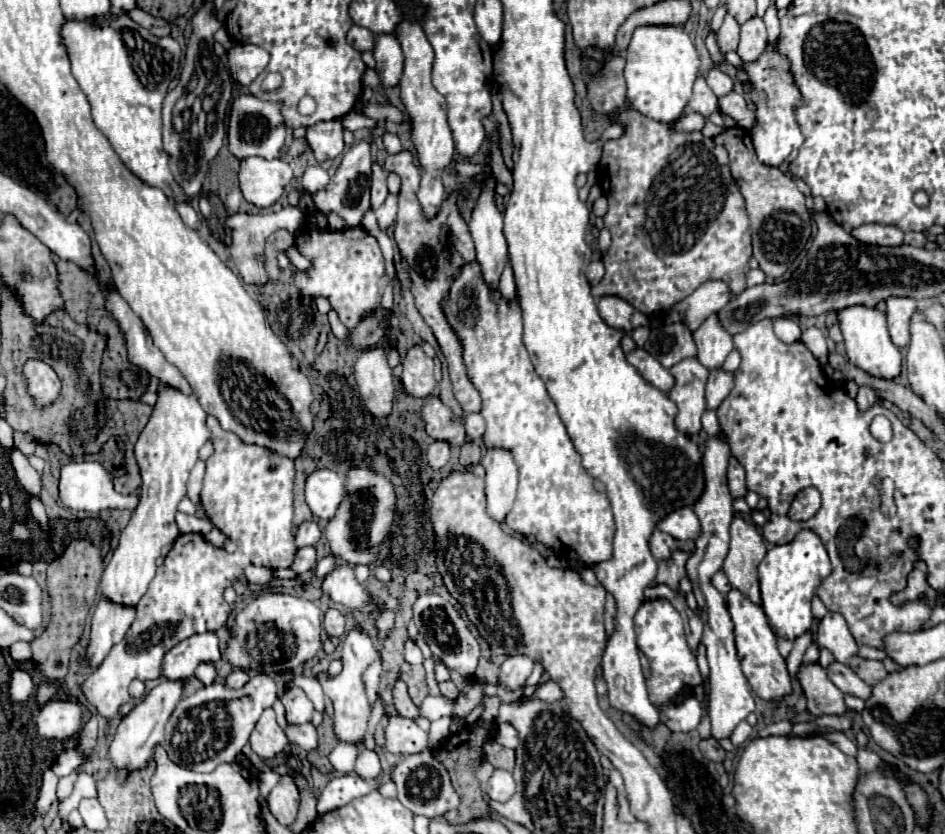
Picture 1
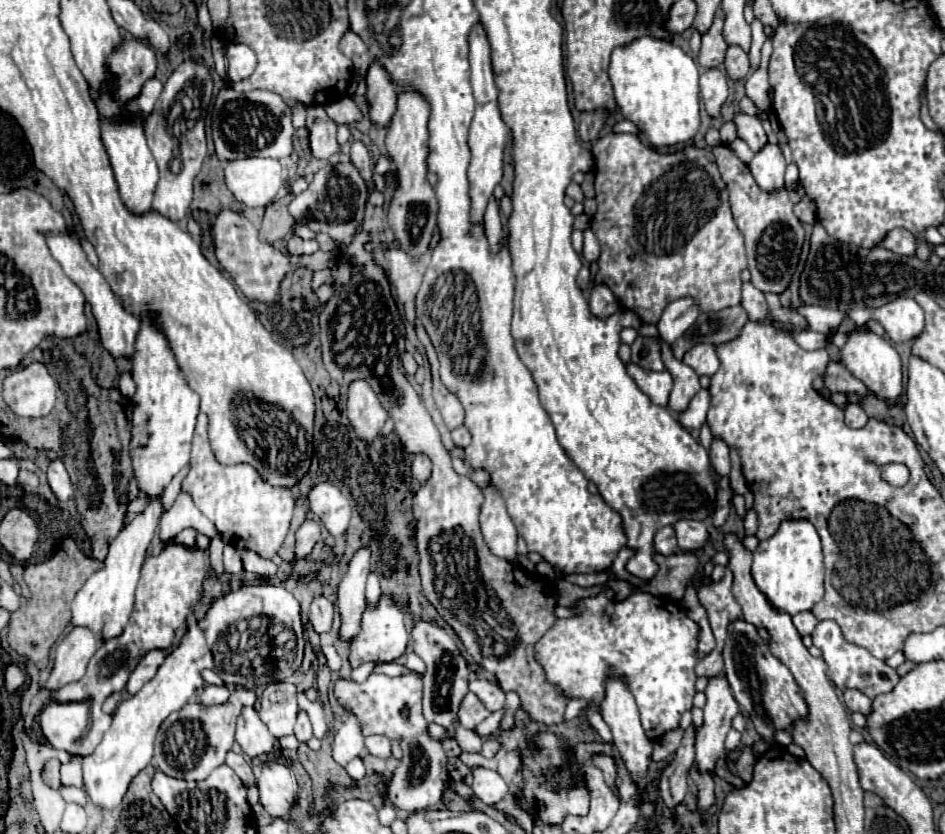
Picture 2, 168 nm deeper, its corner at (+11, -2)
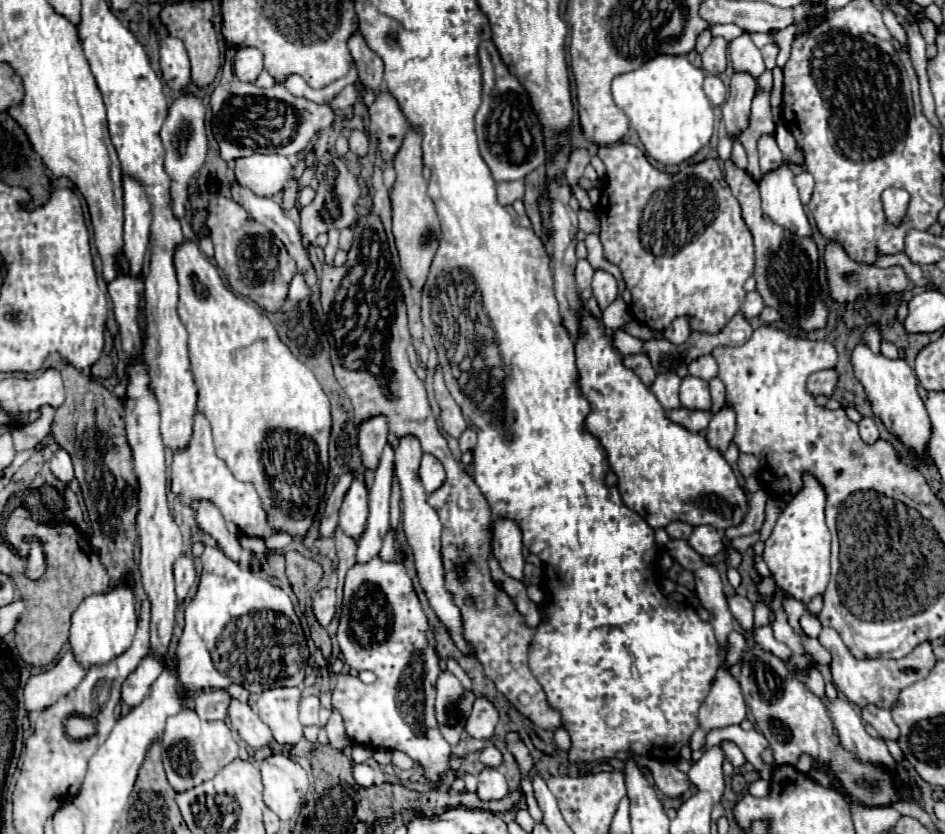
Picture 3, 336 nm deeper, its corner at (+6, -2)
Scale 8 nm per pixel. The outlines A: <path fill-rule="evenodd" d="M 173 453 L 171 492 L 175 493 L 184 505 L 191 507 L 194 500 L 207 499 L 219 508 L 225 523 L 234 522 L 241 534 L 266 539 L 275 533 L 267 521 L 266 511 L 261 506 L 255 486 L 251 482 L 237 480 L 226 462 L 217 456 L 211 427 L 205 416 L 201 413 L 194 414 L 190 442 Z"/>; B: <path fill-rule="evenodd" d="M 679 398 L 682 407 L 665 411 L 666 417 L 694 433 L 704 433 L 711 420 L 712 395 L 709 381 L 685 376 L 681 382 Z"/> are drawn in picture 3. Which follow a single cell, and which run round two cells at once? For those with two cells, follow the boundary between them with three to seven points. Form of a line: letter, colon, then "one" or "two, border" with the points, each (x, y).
A: one
B: two, border (682, 407), (705, 410), (710, 413)

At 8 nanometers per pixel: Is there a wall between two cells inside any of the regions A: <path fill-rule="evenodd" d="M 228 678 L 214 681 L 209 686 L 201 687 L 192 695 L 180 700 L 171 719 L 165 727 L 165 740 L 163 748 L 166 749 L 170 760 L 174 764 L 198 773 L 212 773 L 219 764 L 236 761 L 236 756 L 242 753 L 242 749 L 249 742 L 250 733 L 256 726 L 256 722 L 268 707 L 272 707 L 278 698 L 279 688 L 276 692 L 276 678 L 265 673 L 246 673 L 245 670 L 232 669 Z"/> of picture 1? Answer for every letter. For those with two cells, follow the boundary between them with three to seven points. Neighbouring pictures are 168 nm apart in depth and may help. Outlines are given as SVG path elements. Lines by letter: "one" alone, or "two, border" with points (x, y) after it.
A: two, border (252, 674), (245, 684), (239, 688), (229, 688), (223, 681)

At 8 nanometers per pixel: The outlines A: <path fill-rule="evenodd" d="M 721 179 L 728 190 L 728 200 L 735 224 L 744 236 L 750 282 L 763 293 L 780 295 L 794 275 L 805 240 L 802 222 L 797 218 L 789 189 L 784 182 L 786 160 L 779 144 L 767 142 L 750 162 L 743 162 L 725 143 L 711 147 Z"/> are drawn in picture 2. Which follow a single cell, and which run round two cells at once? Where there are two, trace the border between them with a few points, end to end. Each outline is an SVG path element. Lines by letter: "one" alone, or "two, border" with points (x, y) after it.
A: two, border (748, 163), (747, 167), (753, 180), (764, 190), (770, 192), (774, 189), (785, 187)

